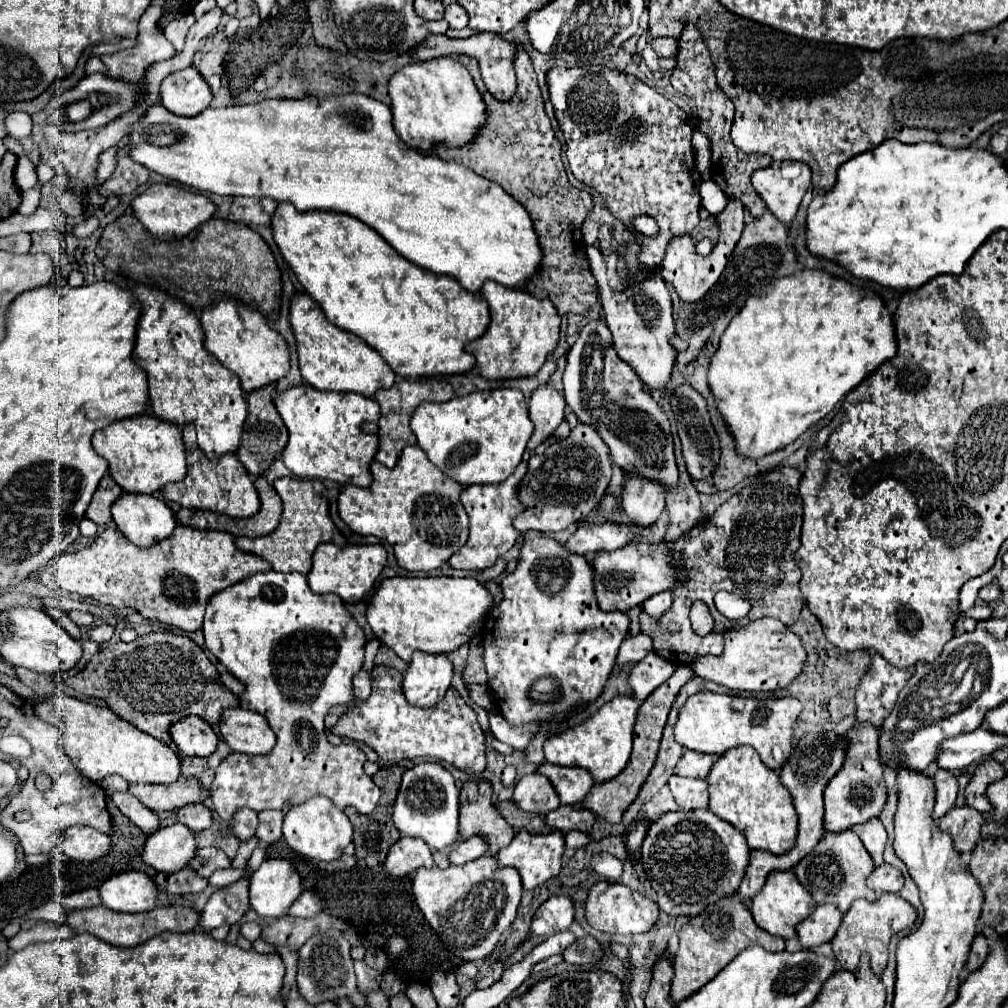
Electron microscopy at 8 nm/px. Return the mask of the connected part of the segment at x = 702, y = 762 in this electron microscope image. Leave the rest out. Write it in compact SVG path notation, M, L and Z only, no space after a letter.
M685 750L681 760L677 762L673 774L683 778L707 778L717 754L699 754L693 750Z

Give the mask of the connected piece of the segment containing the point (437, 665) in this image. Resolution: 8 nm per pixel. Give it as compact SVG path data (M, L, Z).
M415 652L403 674L403 692L409 704L419 708L435 706L447 692L453 676L453 666L447 656Z

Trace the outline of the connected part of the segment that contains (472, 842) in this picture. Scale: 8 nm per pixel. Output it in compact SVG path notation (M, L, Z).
M469 838L451 848L449 862L455 866L463 866L465 862L481 858L483 854L487 854L487 844L483 842L483 838Z

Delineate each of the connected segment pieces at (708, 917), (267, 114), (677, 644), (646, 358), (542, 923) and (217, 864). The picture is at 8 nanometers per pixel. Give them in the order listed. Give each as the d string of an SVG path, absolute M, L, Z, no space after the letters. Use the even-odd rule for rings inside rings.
M723 898L695 918L691 918L679 932L679 952L673 962L673 984L671 984L671 996L675 1002L685 1000L693 992L697 992L703 984L707 984L715 974L725 968L741 950L747 946L759 944L769 952L781 952L785 950L785 940L779 936L771 936L765 930L761 930L751 912L739 902L731 898Z
M343 94L343 96L335 96L335 98L325 98L325 100L319 100L319 98L263 100L261 104L229 106L229 108L211 108L209 106L207 110L203 110L201 114L191 116L191 118L175 116L169 110L165 110L161 106L161 102L155 102L155 106L151 106L151 110L147 110L147 114L143 114L143 118L139 118L139 122L131 124L127 138L129 138L131 160L135 160L137 164L145 166L147 170L157 172L157 174L165 176L167 180L177 182L181 186L187 186L187 188L193 188L199 192L221 194L221 196L257 196L257 198L271 196L277 202L283 202L283 200L291 202L301 212L303 210L333 210L333 212L343 212L353 218L359 218L361 222L365 222L367 226L377 230L401 256L405 256L413 264L419 264L425 270L453 276L463 286L463 290L473 292L473 294L481 290L485 280L495 280L507 288L523 288L525 282L539 272L539 262L541 262L539 240L537 240L533 222L527 216L527 212L523 210L523 206L519 206L519 202L515 202L515 198L511 198L511 194L507 194L493 180L483 178L483 176L475 174L473 170L459 166L455 162L445 162L439 156L419 154L413 148L409 148L395 132L391 108L379 100L373 100L363 94Z
M797 468L771 470L747 484L741 496L719 506L711 518L693 526L673 542L675 564L679 568L679 580L673 588L673 606L659 622L649 622L649 616L641 612L641 632L653 640L653 650L659 656L675 664L691 664L701 656L719 656L723 652L723 636L735 622L717 612L713 604L717 590L737 592L751 602L753 610L741 620L743 626L767 616L779 618L785 626L791 626L799 618L805 604L799 590L801 570L793 558L799 548L803 518L799 482L801 472ZM705 544L711 544L711 548L705 550ZM695 600L703 600L715 618L713 632L703 638L693 632L689 622L689 610Z
M605 266L603 272L595 272L595 274L597 274L605 320L613 334L615 352L619 354L619 358L623 358L623 362L627 362L635 370L635 374L645 386L653 390L663 390L671 380L671 372L677 360L677 350L673 350L669 342L675 336L675 320L673 320L673 304L667 284L659 274L651 274L647 280L639 282L637 286L631 286L621 292L611 292L611 288L607 286L606 271Z
M551 896L549 900L545 900L539 908L541 916L535 916L535 924L529 932L529 938L537 936L537 934L545 934L551 936L557 930L567 930L573 922L575 910L573 910L573 902L567 896Z
M199 848L195 852L195 858L185 866L189 870L195 870L197 876L209 878L217 868L229 868L231 860L227 860L225 852L219 848Z

